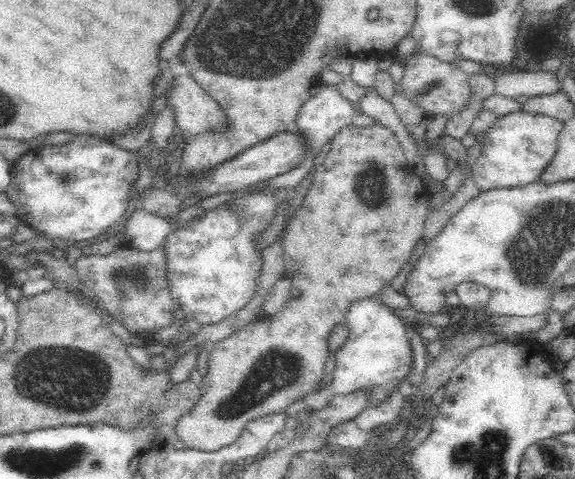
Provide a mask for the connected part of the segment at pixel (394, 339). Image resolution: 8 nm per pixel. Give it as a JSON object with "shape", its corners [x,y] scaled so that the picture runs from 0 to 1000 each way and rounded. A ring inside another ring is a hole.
{"shape":[[[652,620],[610,637],[600,668],[607,687],[603,708],[579,737],[583,741],[583,766],[574,779],[577,783],[576,800],[565,804],[562,812],[534,825],[525,837],[499,854],[504,887],[464,923],[456,948],[470,948],[496,933],[510,908],[513,862],[520,862],[520,856],[527,854],[530,846],[537,854],[558,850],[576,823],[630,820],[637,850],[659,850],[659,846],[673,841],[673,833],[708,795],[708,787],[715,779],[722,777],[722,733],[718,733],[704,670],[697,664],[663,628],[656,628]]]}

